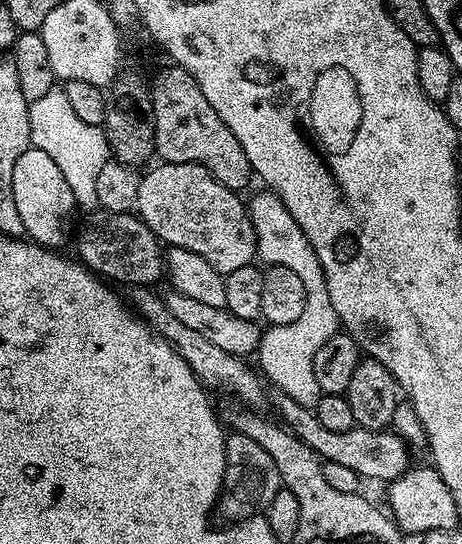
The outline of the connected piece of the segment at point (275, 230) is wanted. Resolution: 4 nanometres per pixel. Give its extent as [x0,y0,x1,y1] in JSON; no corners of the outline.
[246,193,340,408]

